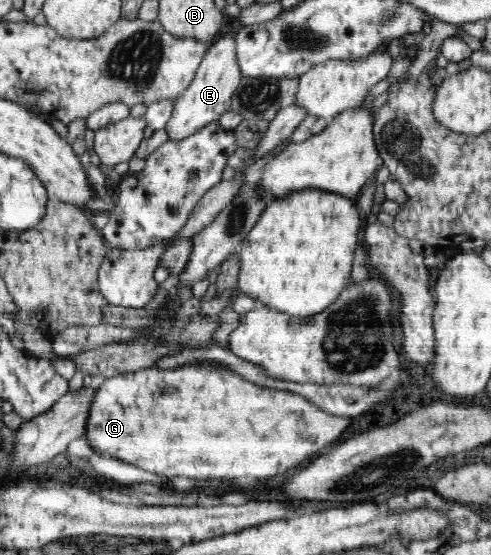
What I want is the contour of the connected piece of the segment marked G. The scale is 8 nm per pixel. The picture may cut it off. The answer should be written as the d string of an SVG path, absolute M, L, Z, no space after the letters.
M197 363L174 369L151 366L105 378L94 393L88 413L86 434L93 452L115 455L133 467L165 479L246 477L248 486L257 480L253 477L283 475L303 465L309 457L339 439L351 423L351 419L325 413L302 395L251 383L220 363Z

